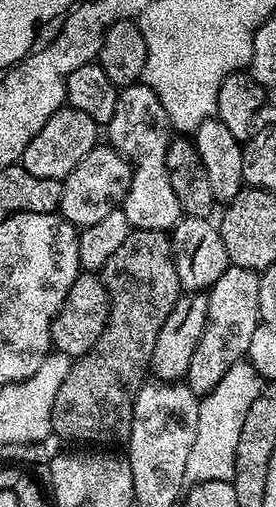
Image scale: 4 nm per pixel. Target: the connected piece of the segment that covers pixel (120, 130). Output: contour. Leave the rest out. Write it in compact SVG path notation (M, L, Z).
M143 82L119 89L118 106L114 106L114 118L110 118L110 122L106 125L106 132L108 132L106 140L110 147L127 158L132 166L130 190L124 199L122 211L130 218L179 217L182 209L174 194L174 186L170 186L170 178L166 170L170 125L162 102L158 102L158 94L154 94L154 90L150 90L150 86Z

